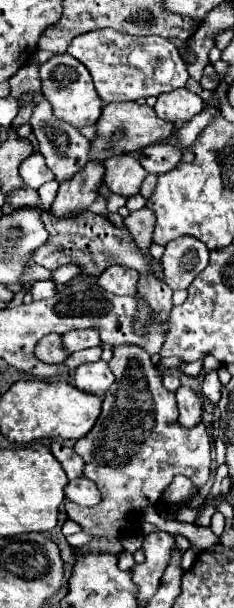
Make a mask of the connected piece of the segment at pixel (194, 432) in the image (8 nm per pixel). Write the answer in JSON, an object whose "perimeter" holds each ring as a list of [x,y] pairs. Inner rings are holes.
{"perimeter":[[[120,345],[114,349],[110,369],[116,381],[106,391],[102,413],[92,431],[74,445],[74,451],[86,461],[84,475],[92,479],[102,493],[102,503],[96,507],[78,507],[66,501],[68,519],[82,525],[82,531],[100,537],[98,541],[74,549],[76,557],[82,557],[84,551],[122,553],[120,537],[132,533],[130,529],[136,519],[132,513],[156,505],[174,475],[186,475],[196,487],[202,487],[210,477],[212,459],[206,425],[198,423],[196,427],[184,429],[178,423],[174,393],[162,387],[162,377],[150,361],[150,355],[142,347]],[[102,453],[112,453],[112,463],[104,463]]]}

